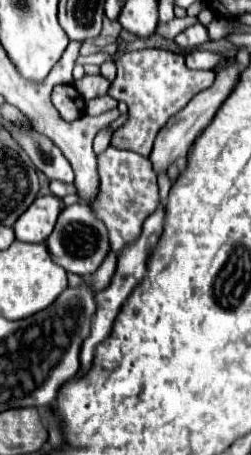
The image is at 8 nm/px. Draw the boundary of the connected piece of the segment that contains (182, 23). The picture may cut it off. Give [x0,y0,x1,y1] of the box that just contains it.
[157,17,199,39]

